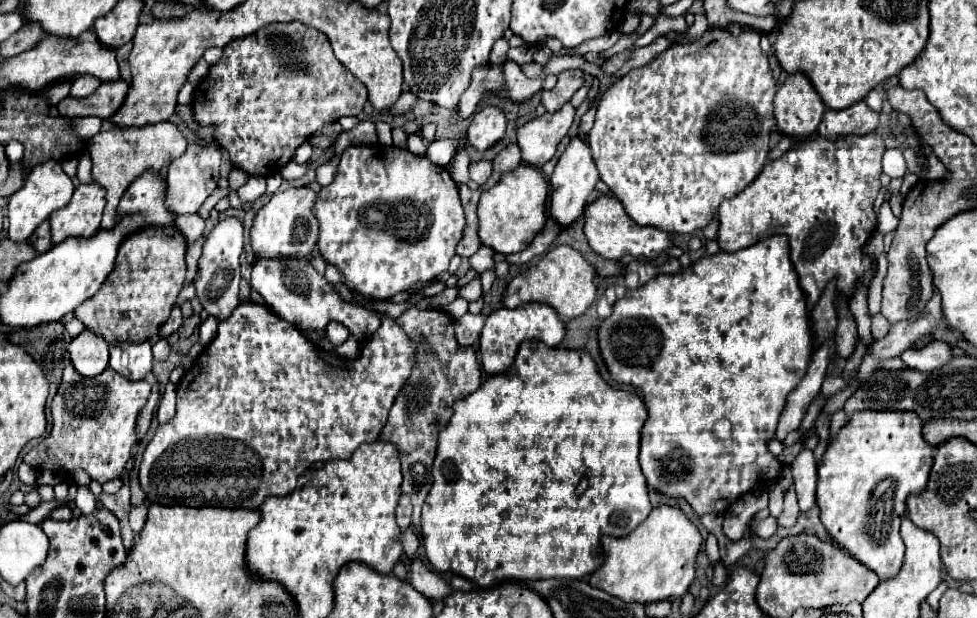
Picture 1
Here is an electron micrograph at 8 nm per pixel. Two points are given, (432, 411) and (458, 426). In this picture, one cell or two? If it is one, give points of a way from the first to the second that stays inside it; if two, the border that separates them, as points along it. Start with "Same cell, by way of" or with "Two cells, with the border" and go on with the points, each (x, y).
Two cells, with the border (425, 499), (431, 492), (432, 466), (436, 457), (439, 433), (449, 424), (453, 416), (455, 401), (468, 397), (477, 389), (480, 389), (482, 384)

